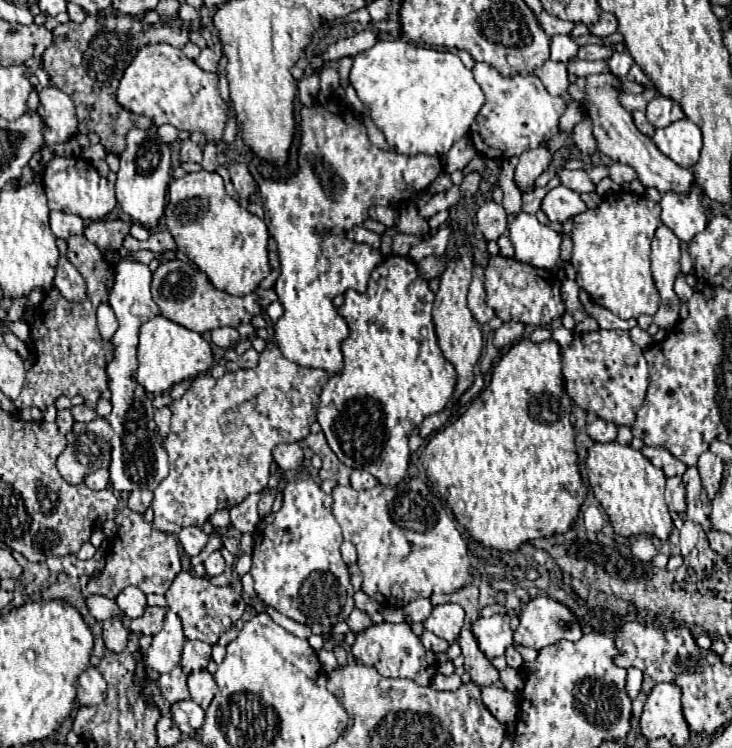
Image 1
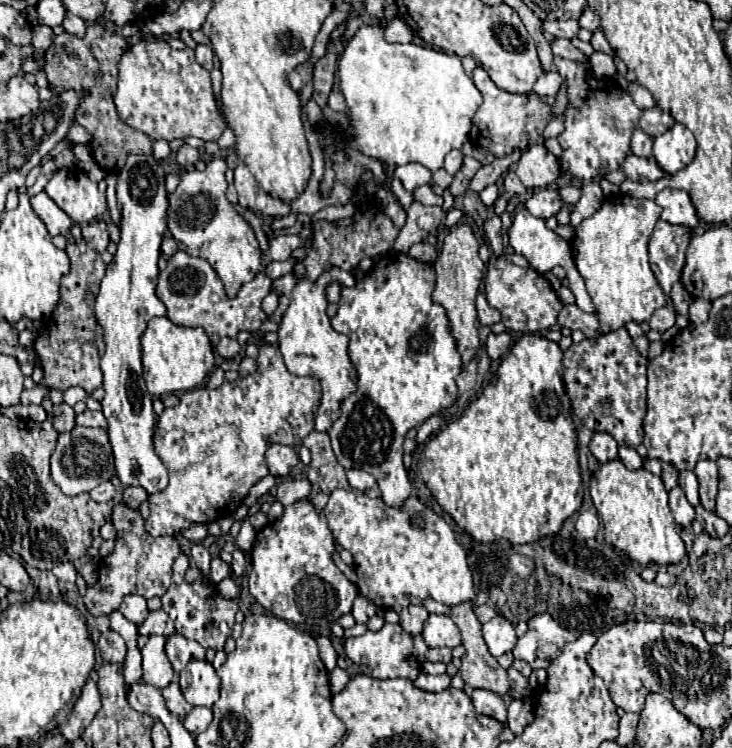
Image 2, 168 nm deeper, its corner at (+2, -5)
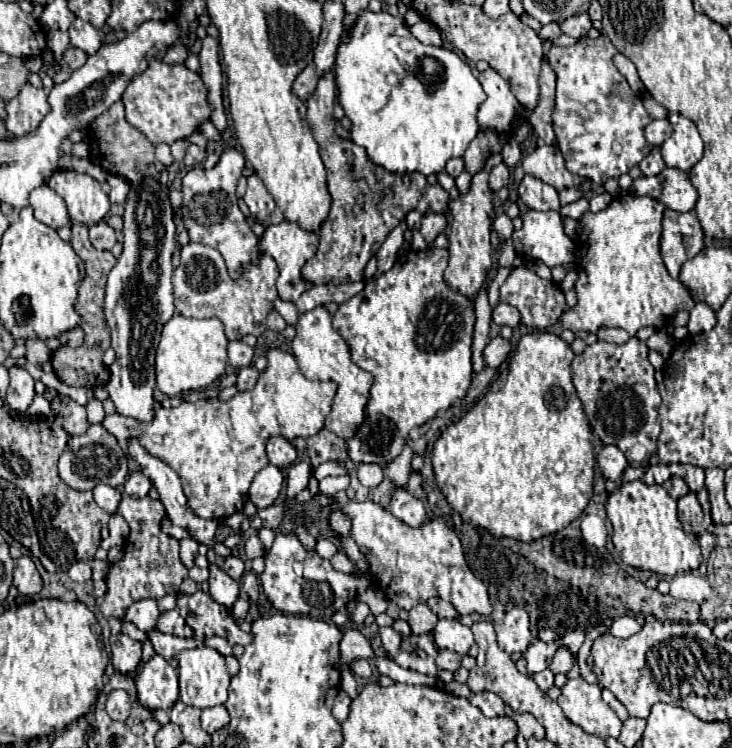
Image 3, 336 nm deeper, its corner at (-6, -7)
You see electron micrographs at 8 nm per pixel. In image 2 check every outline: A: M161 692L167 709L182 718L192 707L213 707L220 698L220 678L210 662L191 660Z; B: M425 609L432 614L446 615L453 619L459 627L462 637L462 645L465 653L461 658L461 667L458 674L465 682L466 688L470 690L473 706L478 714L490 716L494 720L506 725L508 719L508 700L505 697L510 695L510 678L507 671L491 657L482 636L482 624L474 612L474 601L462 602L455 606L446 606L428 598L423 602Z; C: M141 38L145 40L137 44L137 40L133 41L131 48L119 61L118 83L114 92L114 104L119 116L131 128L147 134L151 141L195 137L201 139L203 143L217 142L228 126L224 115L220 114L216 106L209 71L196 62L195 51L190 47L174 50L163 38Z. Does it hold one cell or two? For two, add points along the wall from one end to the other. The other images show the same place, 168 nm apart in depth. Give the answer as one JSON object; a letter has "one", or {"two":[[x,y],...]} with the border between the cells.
{"A":{"two":[[177,678],[180,691],[191,707]]},"B":{"two":[[470,690],[472,688],[490,689],[504,697]]},"C":"one"}

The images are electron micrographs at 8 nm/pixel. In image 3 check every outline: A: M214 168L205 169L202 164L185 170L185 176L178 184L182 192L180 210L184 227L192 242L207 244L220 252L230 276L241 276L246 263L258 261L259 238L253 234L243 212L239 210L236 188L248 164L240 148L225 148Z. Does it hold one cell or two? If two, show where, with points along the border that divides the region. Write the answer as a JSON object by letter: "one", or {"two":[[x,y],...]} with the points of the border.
{"A":"one"}

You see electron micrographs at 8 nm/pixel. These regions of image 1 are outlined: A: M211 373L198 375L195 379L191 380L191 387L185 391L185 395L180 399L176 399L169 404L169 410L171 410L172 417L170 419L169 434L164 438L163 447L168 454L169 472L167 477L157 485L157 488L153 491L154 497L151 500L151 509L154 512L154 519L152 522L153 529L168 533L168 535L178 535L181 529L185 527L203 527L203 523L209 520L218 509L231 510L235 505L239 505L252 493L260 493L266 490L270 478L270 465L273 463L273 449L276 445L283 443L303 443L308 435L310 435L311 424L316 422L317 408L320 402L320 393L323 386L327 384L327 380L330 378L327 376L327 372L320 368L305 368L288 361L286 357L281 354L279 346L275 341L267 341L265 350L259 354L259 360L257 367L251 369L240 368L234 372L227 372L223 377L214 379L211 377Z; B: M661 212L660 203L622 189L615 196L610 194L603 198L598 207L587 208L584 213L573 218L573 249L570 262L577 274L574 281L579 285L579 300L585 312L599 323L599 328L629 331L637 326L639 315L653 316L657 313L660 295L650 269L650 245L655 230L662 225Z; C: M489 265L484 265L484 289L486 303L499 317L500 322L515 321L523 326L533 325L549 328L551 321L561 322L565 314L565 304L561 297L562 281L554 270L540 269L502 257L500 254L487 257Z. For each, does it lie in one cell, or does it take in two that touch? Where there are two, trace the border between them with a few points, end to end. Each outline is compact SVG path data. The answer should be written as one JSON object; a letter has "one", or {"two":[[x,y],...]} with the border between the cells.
{"A":"one","B":{"two":[[580,289],[582,288],[597,303],[605,306],[621,318],[636,318]]},"C":"one"}

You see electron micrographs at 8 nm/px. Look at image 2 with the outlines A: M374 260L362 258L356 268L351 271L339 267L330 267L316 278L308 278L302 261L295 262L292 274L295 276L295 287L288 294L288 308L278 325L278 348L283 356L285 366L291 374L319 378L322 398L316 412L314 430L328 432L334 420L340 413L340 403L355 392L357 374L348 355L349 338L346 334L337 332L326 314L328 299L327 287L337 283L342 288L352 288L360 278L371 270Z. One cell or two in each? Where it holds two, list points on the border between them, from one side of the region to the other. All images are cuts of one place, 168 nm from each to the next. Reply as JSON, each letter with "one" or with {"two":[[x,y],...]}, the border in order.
{"A":"one"}

